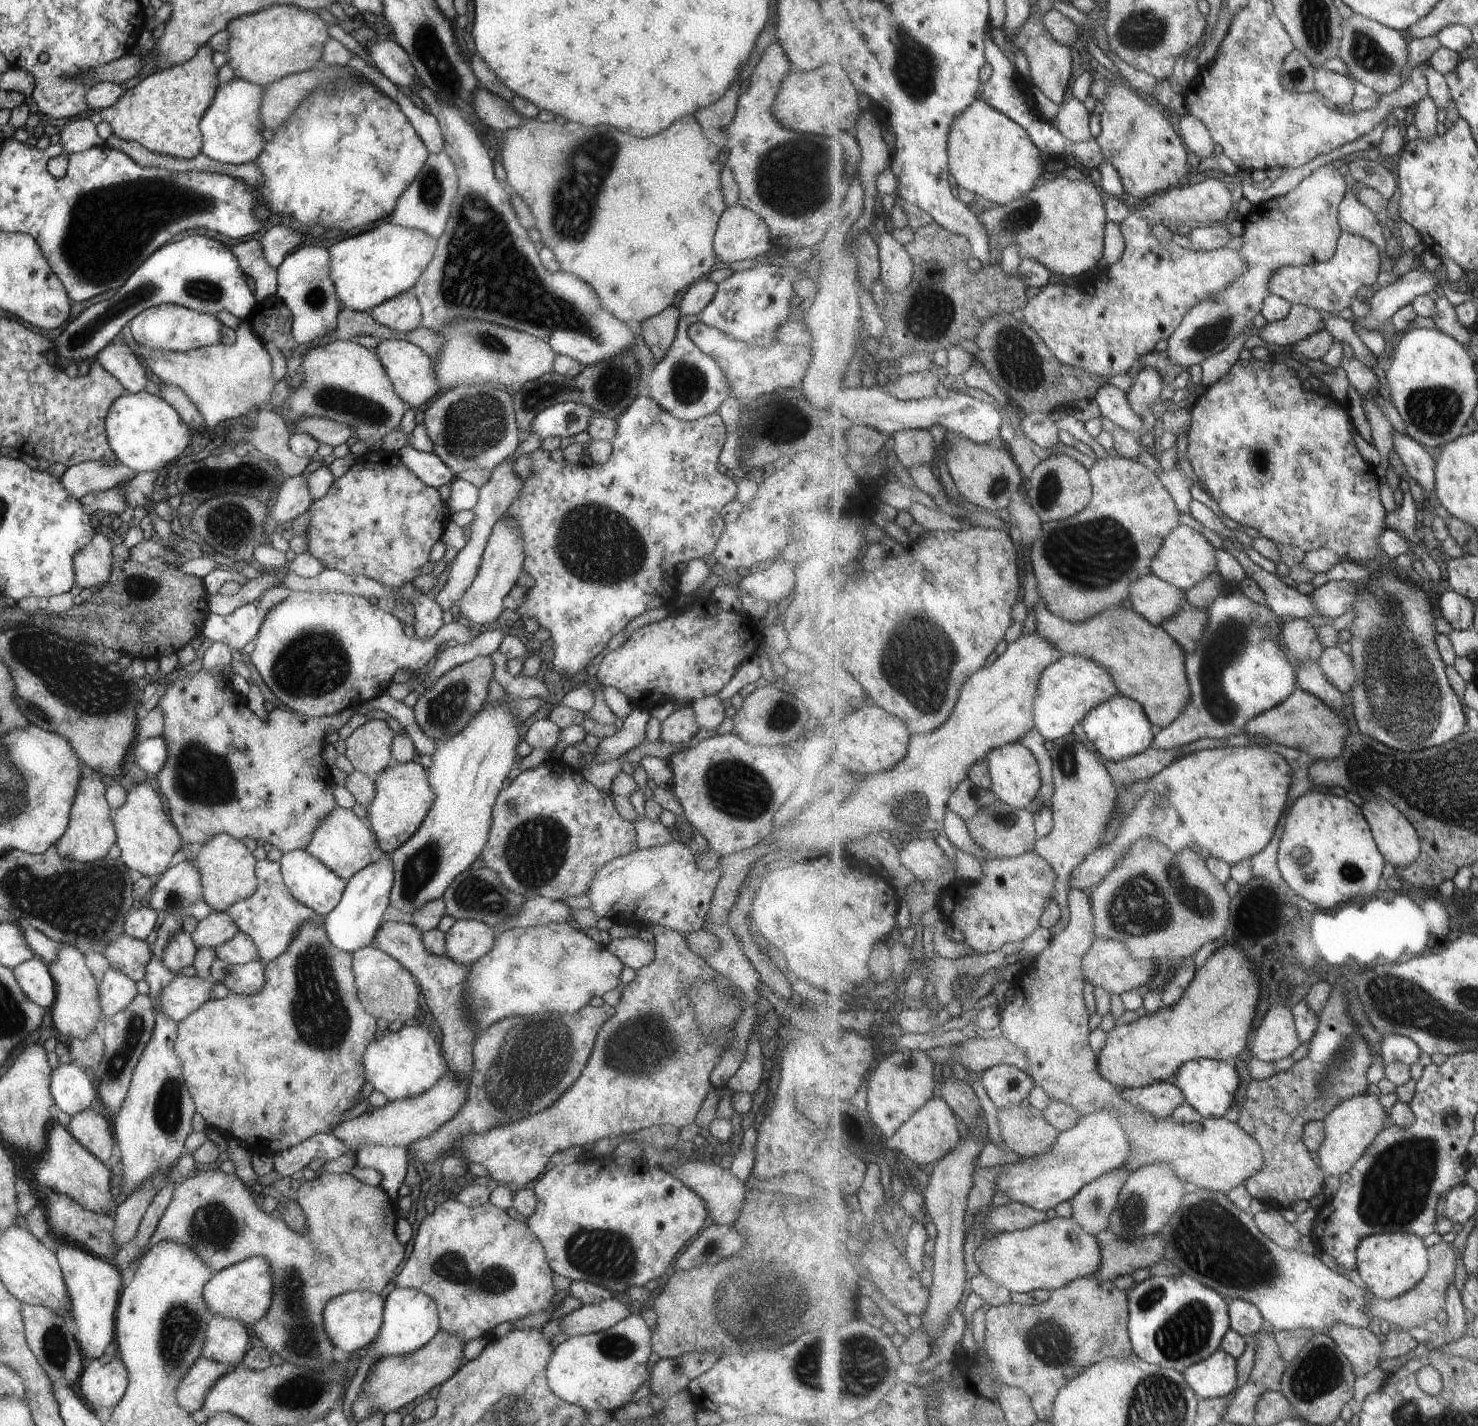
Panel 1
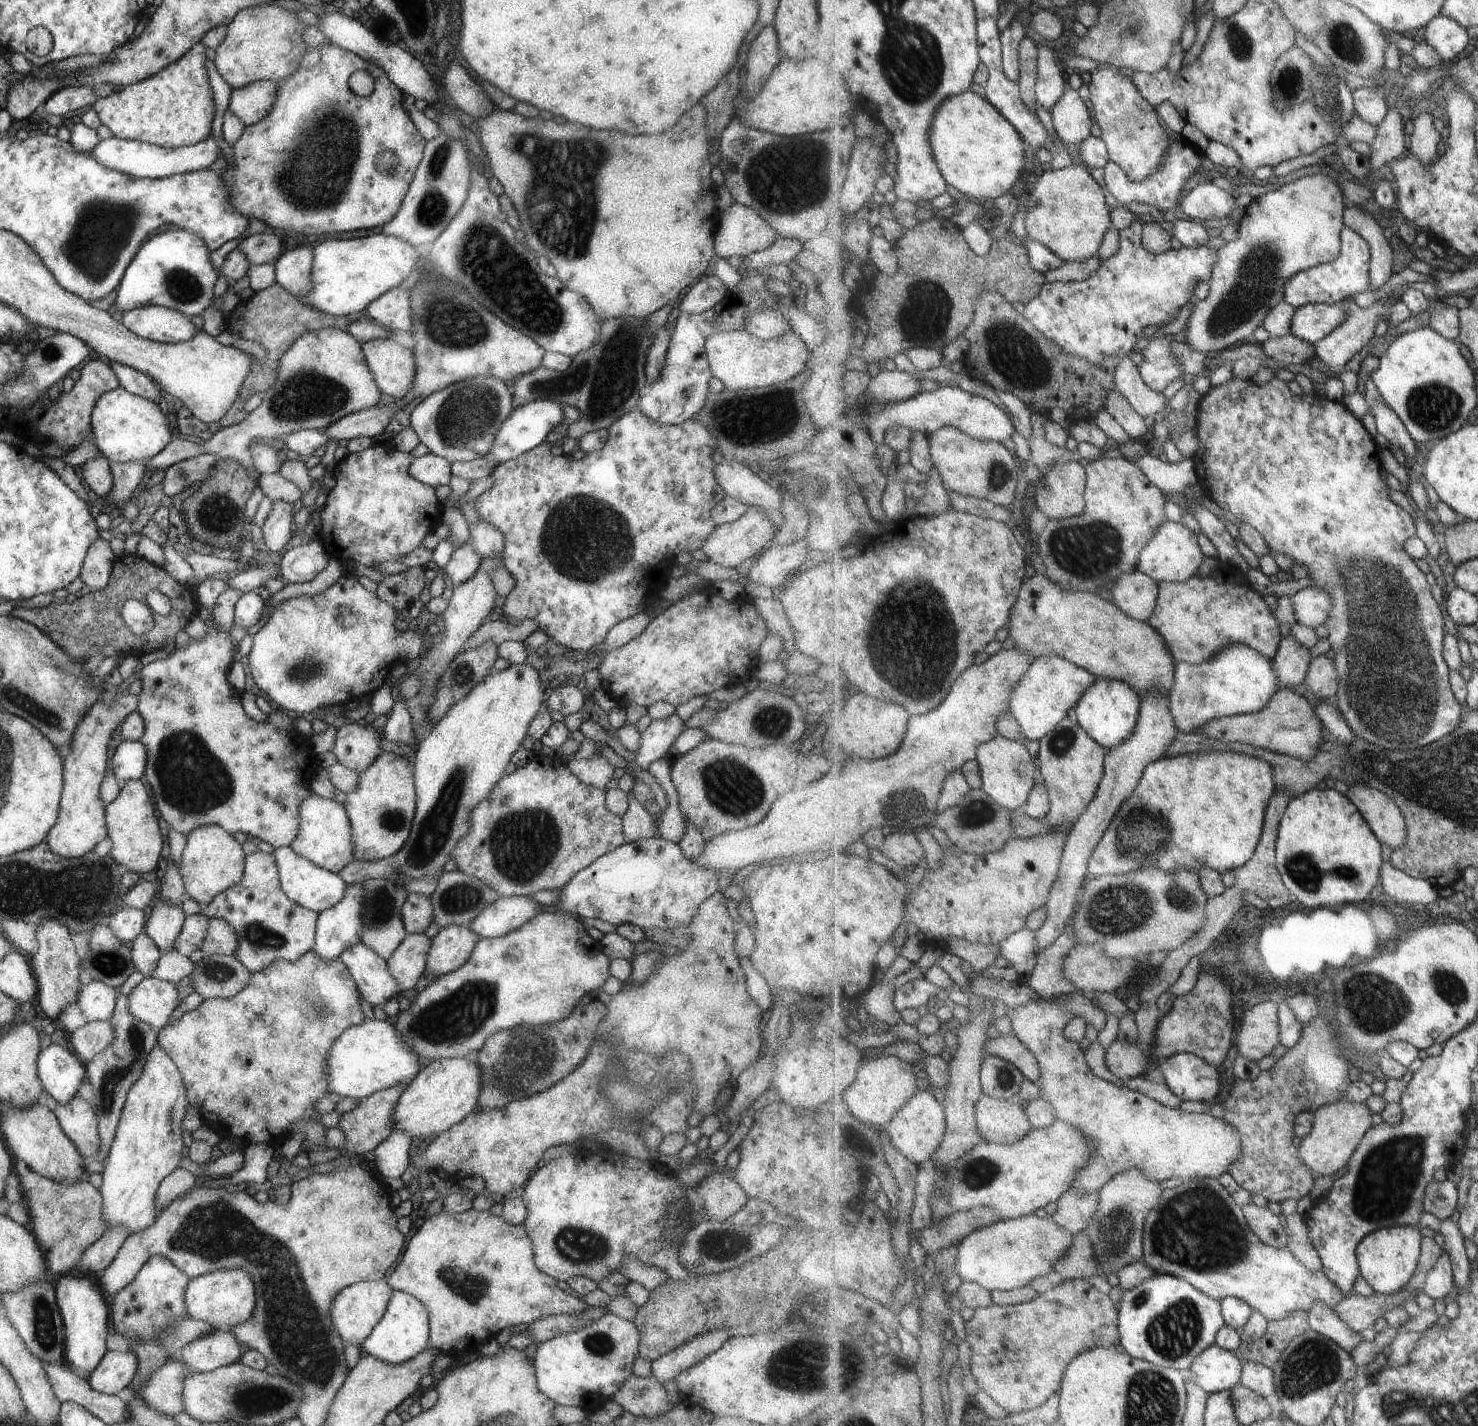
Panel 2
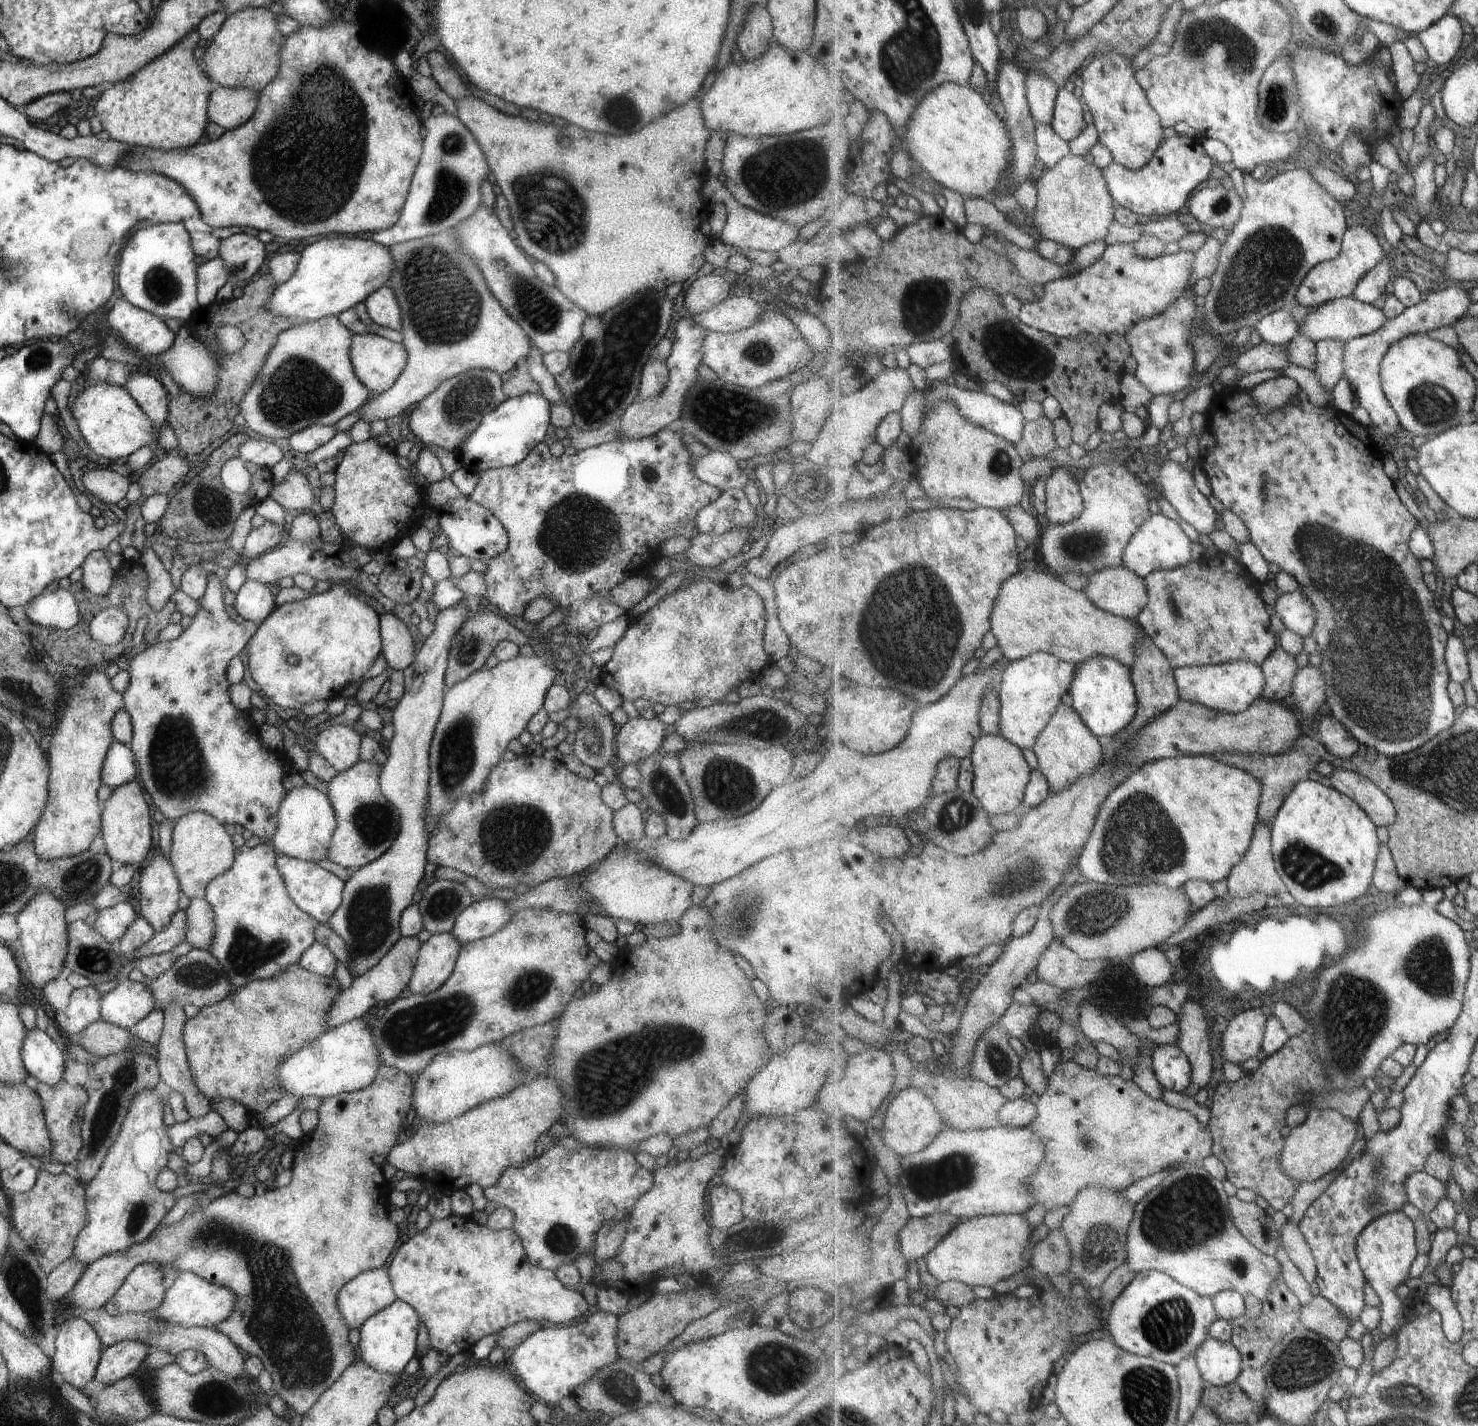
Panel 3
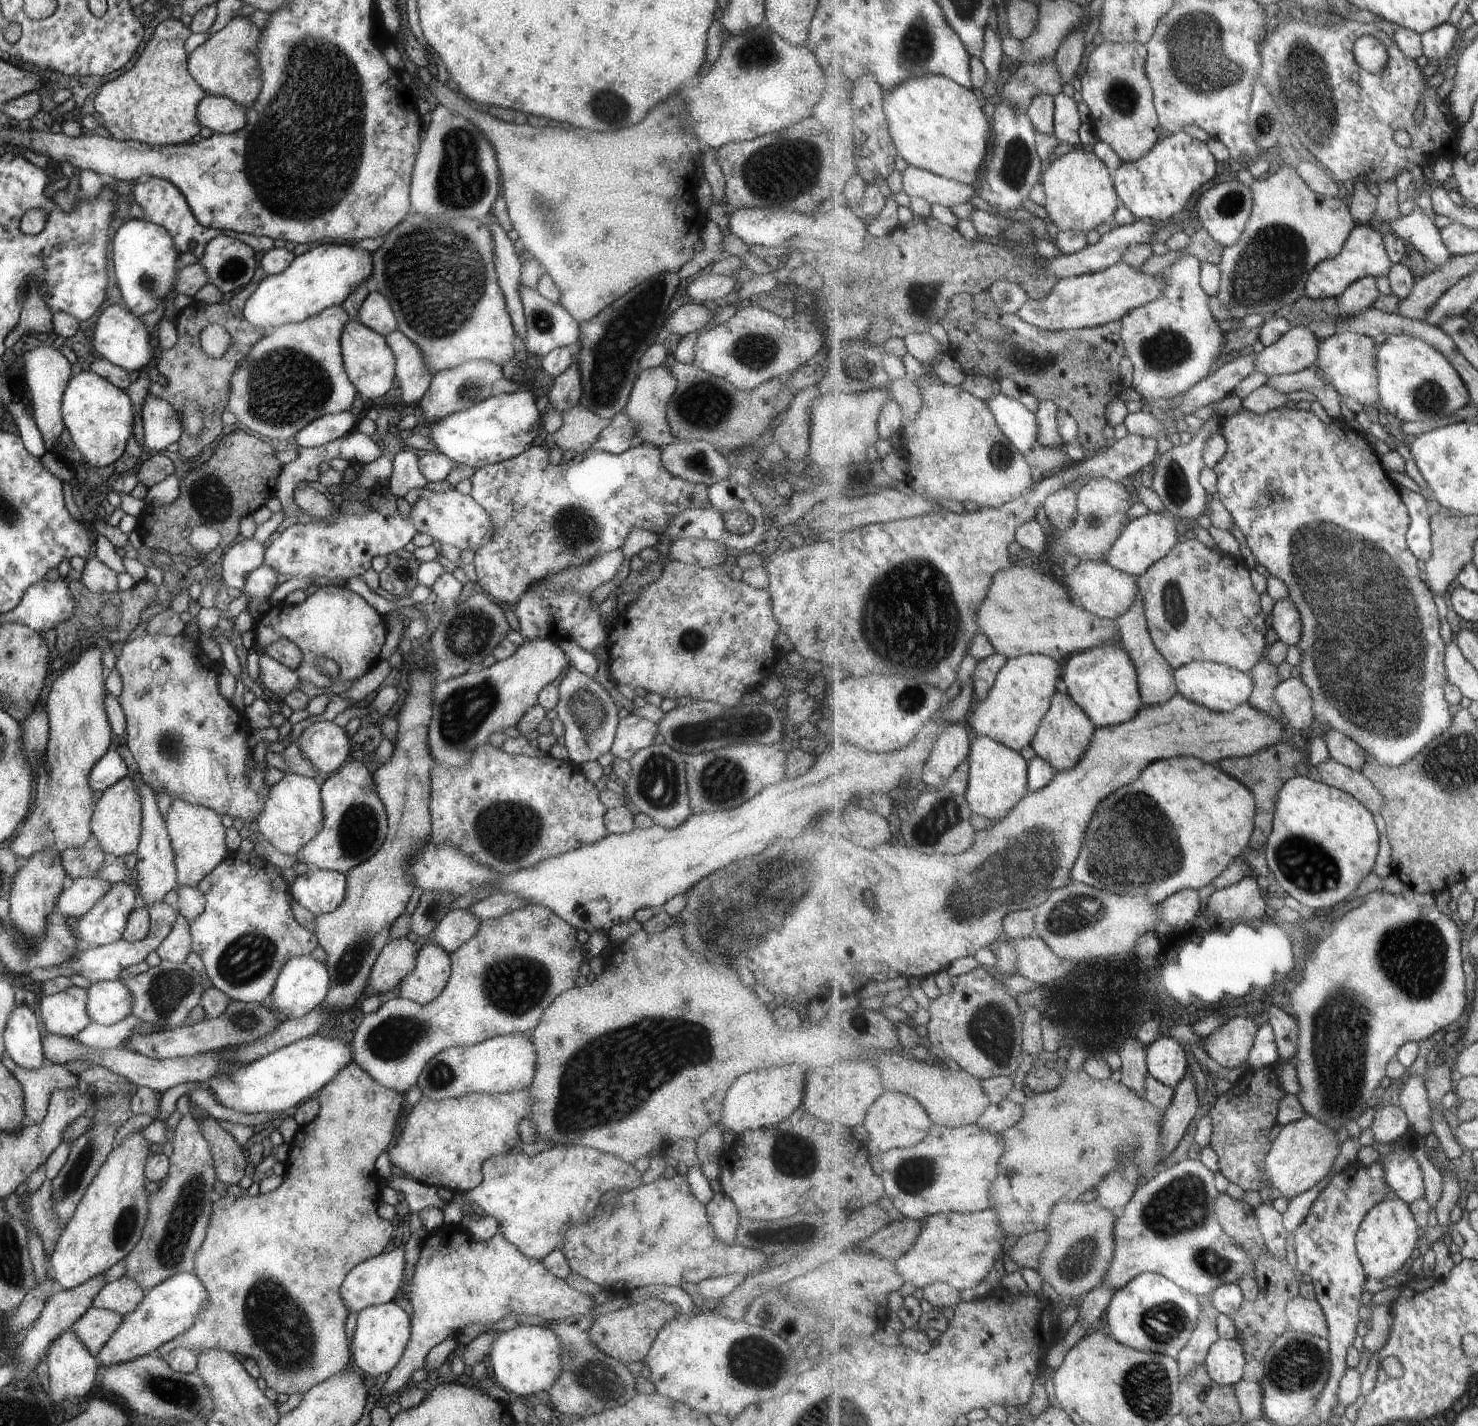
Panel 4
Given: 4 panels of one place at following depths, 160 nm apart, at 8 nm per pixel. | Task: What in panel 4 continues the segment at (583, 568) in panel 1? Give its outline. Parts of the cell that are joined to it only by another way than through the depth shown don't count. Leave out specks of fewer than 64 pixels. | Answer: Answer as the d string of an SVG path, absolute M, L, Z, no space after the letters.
M538 441L510 459L475 469L473 475L470 477L472 487L470 488L469 495L481 508L486 510L492 524L491 540L479 550L476 550L473 557L472 565L476 572L475 584L478 585L478 588L483 590L485 594L493 596L493 598L499 600L500 603L505 603L507 606L513 607L519 600L521 593L535 582L541 581L550 574L558 573L567 567L586 565L590 561L589 559L593 557L598 557L602 554L616 551L617 549L620 550L625 537L631 532L632 528L645 529L660 536L664 532L665 527L669 524L669 521L671 521L677 513L685 509L708 507L710 503L707 496L708 487L701 483L692 483L683 480L682 478L672 475L668 470L665 470L665 467L660 461L660 452L661 449L657 445L633 442L628 449L625 449L619 454L589 448L585 449L581 455L575 456L567 462L559 461L558 464L551 465L551 463L547 461L547 448Z

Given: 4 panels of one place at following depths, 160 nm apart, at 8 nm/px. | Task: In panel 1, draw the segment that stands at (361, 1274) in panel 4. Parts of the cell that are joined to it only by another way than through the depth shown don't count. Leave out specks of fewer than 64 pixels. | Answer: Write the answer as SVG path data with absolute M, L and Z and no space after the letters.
M349 1291L329 1299L323 1307L322 1321L331 1344L350 1354L368 1345L381 1326L383 1305L383 1297L370 1291Z

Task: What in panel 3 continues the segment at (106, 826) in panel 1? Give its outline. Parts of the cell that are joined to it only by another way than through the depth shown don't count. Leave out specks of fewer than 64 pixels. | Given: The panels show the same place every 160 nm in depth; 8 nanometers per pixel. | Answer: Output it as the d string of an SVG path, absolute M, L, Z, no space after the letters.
M102 667L93 668L91 672L88 672L85 680L83 682L79 682L75 685L75 688L72 689L72 694L69 698L69 702L65 704L65 708L63 711L58 714L57 720L55 722L55 729L53 734L51 735L51 740L49 742L49 747L47 749L47 764L50 770L48 774L48 797L45 801L45 806L42 812L42 815L37 821L37 824L33 827L33 844L34 844L34 851L37 858L48 861L49 859L58 859L61 857L70 857L80 852L83 852L89 844L91 844L91 840L95 838L100 832L100 814L101 814L101 805L99 804L97 797L96 797L96 790L99 788L99 785L102 783L100 781L100 772L101 767L109 746L111 746L111 723L112 718L115 716L115 713L118 711L122 704L122 694L115 691L111 684L109 683L109 679L103 675Z

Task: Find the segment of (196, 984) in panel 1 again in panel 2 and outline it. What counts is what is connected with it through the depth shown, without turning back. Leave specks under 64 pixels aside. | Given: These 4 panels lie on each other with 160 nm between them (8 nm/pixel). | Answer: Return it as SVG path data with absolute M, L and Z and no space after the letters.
M151 976L143 977L126 999L133 1018L160 1029L178 1006L178 990L175 983Z

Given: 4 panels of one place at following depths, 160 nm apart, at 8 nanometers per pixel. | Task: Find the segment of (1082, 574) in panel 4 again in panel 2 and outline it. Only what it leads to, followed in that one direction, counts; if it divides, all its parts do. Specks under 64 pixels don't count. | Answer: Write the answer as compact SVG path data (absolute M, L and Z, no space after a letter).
M1139 570L1119 578L1103 594L1131 618L1147 623L1155 613L1160 597L1160 584Z

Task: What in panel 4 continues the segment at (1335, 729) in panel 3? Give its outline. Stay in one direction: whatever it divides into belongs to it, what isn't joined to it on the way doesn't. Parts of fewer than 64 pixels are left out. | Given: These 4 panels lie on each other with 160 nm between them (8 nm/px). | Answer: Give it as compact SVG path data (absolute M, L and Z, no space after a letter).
M1335 729L1323 731L1325 735L1331 756L1348 767L1353 767L1358 771L1362 771L1363 767L1367 764L1363 748L1357 744L1352 738L1346 734Z

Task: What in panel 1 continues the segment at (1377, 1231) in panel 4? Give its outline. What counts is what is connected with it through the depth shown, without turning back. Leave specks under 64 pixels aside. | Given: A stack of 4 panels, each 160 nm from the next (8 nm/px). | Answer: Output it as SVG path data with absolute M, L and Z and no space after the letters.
M1380 1233L1364 1238L1358 1249L1356 1270L1369 1291L1392 1301L1416 1288L1427 1276L1430 1267L1429 1249L1421 1237L1411 1233Z

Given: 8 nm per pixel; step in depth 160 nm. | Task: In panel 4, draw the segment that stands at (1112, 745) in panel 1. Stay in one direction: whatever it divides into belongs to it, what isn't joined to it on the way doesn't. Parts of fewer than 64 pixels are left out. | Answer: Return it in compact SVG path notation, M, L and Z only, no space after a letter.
M1121 638L1100 647L1075 653L1063 664L1067 693L1092 718L1096 728L1120 725L1133 720L1144 706L1136 666Z

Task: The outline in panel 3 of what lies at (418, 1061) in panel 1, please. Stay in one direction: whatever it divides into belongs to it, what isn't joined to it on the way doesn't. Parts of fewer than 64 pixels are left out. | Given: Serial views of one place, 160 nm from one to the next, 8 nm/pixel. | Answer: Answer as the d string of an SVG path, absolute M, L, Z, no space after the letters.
M361 1017L341 1023L327 1029L308 1045L301 1047L296 1053L290 1054L276 1070L276 1077L280 1084L280 1091L289 1096L318 1096L330 1097L339 1093L348 1093L365 1088L380 1068L380 1060L376 1046L373 1044L369 1022L365 1023Z

